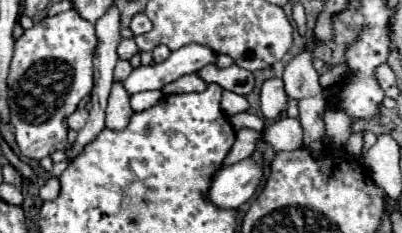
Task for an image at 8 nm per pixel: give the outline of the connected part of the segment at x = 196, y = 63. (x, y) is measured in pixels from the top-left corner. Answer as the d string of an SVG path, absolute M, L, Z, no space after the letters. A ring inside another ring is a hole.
M189 44L183 46L171 56L161 62L161 64L151 64L151 66L141 66L135 68L127 80L123 80L123 88L127 94L137 94L143 90L161 90L165 84L201 70L207 64L213 64L217 60L217 54L203 44Z

